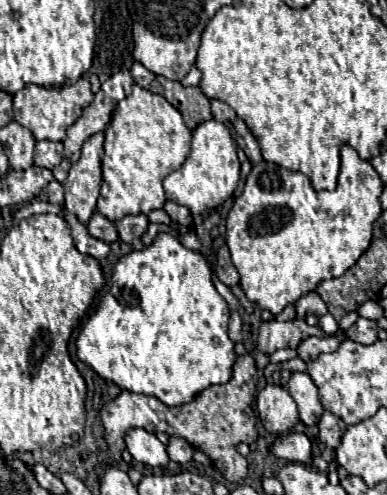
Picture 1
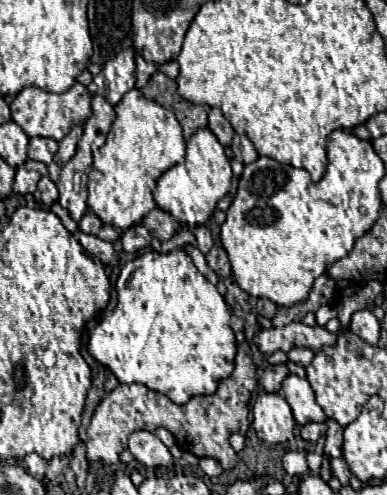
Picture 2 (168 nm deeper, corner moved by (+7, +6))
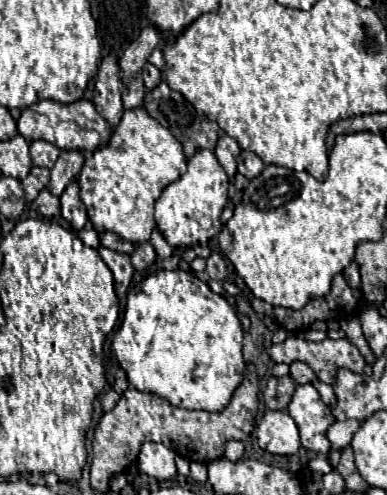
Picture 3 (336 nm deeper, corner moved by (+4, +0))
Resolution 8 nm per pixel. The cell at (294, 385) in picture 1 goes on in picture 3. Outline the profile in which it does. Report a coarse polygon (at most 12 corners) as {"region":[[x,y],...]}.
{"region":[[310,383],[296,387],[288,413],[302,445],[330,451],[334,415]]}

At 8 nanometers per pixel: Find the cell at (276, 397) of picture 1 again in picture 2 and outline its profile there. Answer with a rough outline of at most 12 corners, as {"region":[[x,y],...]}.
{"region":[[261,393],[253,429],[267,443],[293,439],[295,419],[279,393]]}

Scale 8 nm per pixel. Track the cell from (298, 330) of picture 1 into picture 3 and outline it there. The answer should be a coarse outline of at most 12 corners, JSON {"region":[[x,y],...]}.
{"region":[[292,335],[268,347],[274,363],[304,361],[324,383],[338,367],[364,371],[348,339],[314,343]]}

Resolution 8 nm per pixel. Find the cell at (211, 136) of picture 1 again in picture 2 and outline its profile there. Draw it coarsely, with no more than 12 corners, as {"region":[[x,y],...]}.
{"region":[[209,129],[157,179],[157,207],[195,227],[231,189],[231,163]]}

